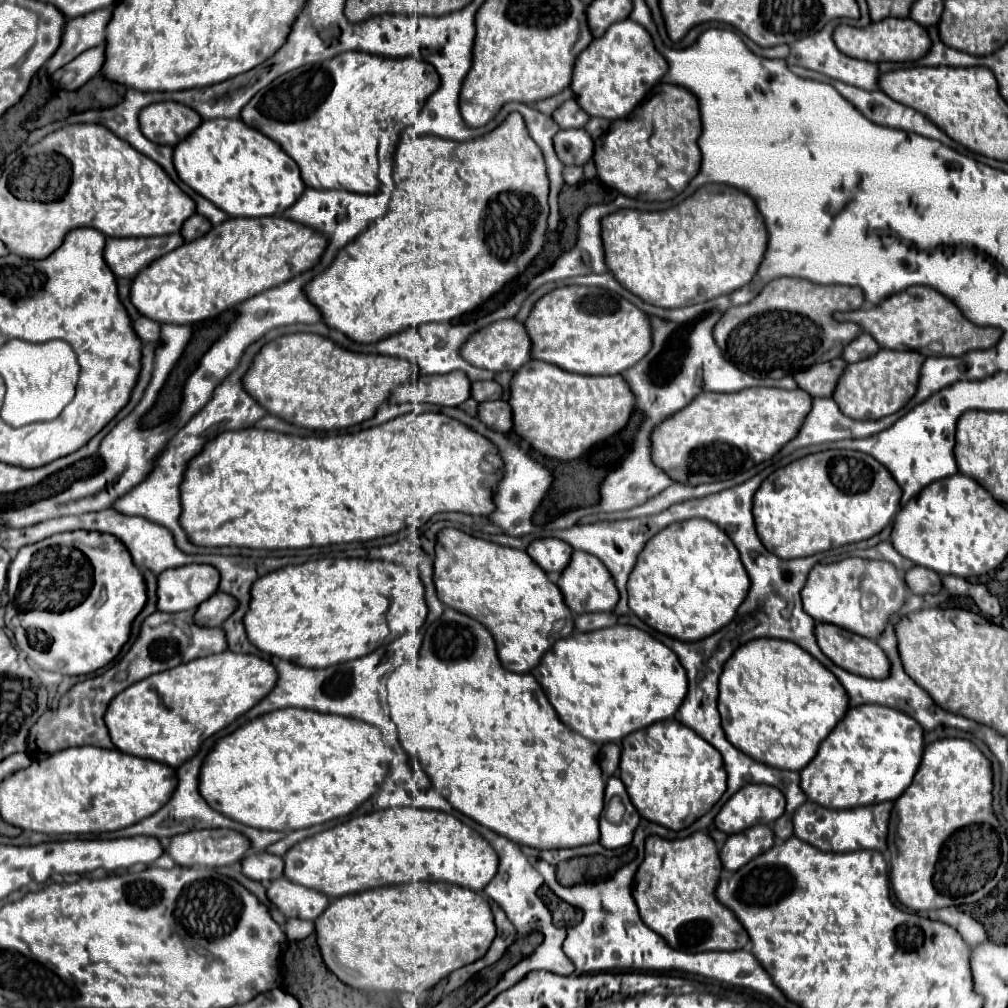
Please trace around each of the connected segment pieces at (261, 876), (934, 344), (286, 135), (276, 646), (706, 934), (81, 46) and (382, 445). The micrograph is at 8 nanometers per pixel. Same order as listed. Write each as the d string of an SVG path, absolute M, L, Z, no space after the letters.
M267 851L247 855L247 859L243 859L241 865L243 865L243 873L249 879L255 879L255 881L261 881L261 883L279 879L283 875L283 867L285 867L281 857L271 855Z
M913 285L901 293L891 295L883 303L867 309L855 309L847 313L835 313L837 321L855 321L861 325L863 331L871 333L875 341L883 349L903 349L903 351L919 351L925 357L961 357L967 351L989 349L1001 339L999 327L979 327L965 319L961 309L927 285Z
M347 51L323 63L305 65L277 77L269 87L261 89L241 111L241 119L253 125L263 135L271 137L283 147L299 165L301 177L307 187L313 189L345 189L353 193L375 193L379 187L379 161L377 145L381 131L395 121L399 107L398 129L413 127L423 103L439 89L441 79L437 71L427 63L419 63L415 57L389 59L361 51Z
M317 559L303 565L287 565L259 577L251 589L251 607L245 615L249 641L257 649L297 663L301 667L331 667L365 657L377 647L401 637L411 625L421 627L427 619L425 587L419 571L377 559Z
M703 831L673 841L657 835L647 837L645 861L635 875L633 889L643 923L679 951L699 953L745 949L749 945L747 931L741 927L735 913L719 903L715 895L721 871L719 849L711 835Z
M107 7L107 9L87 13L83 17L69 19L65 25L63 43L47 63L47 69L55 73L59 71L59 67L67 65L83 51L97 45L105 45L105 29L107 29L107 23L111 21L111 13L113 13L113 7Z
M407 413L371 429L363 429L357 433L341 433L341 435L303 437L285 435L279 431L265 431L257 427L249 427L241 431L225 431L213 441L209 441L205 449L195 459L189 461L185 479L181 483L181 505L183 505L181 525L187 531L189 539L195 545L203 545L203 547L235 545L235 547L251 547L251 549L293 549L293 547L297 549L297 547L313 547L313 545L369 541L375 537L397 533L405 527L421 527L435 513L459 511L459 513L483 515L483 517L491 515L495 511L493 497L495 497L495 487L501 481L501 467L503 467L503 459L497 447L487 437L443 413L419 413L419 415Z

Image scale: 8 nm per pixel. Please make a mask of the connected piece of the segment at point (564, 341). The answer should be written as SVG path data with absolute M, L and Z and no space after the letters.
M559 287L551 293L543 295L529 319L525 321L525 327L529 331L529 337L533 341L533 359L553 363L565 371L581 373L581 375L617 375L627 371L627 367L633 367L639 363L653 347L653 329L651 329L651 317L635 307L631 301L609 293L601 287Z

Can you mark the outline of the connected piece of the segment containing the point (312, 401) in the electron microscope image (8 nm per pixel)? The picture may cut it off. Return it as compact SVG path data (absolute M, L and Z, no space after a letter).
M291 333L267 343L259 351L251 369L243 377L243 385L247 393L253 399L257 399L261 407L265 407L269 413L305 429L331 431L331 429L347 429L371 419L377 413L377 409L383 403L387 403L395 387L417 377L419 371L415 371L415 367L411 367L411 363L403 359L395 359L387 355L383 357L383 355L353 353L339 347L329 337L321 337L315 333Z

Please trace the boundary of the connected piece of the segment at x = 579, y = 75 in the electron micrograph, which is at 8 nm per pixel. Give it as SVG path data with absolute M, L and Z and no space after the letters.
M633 19L611 25L603 37L595 39L579 57L573 69L571 89L577 95L577 103L591 117L603 117L609 121L627 117L645 95L667 73L669 65L665 57L655 49L655 43L647 29Z

